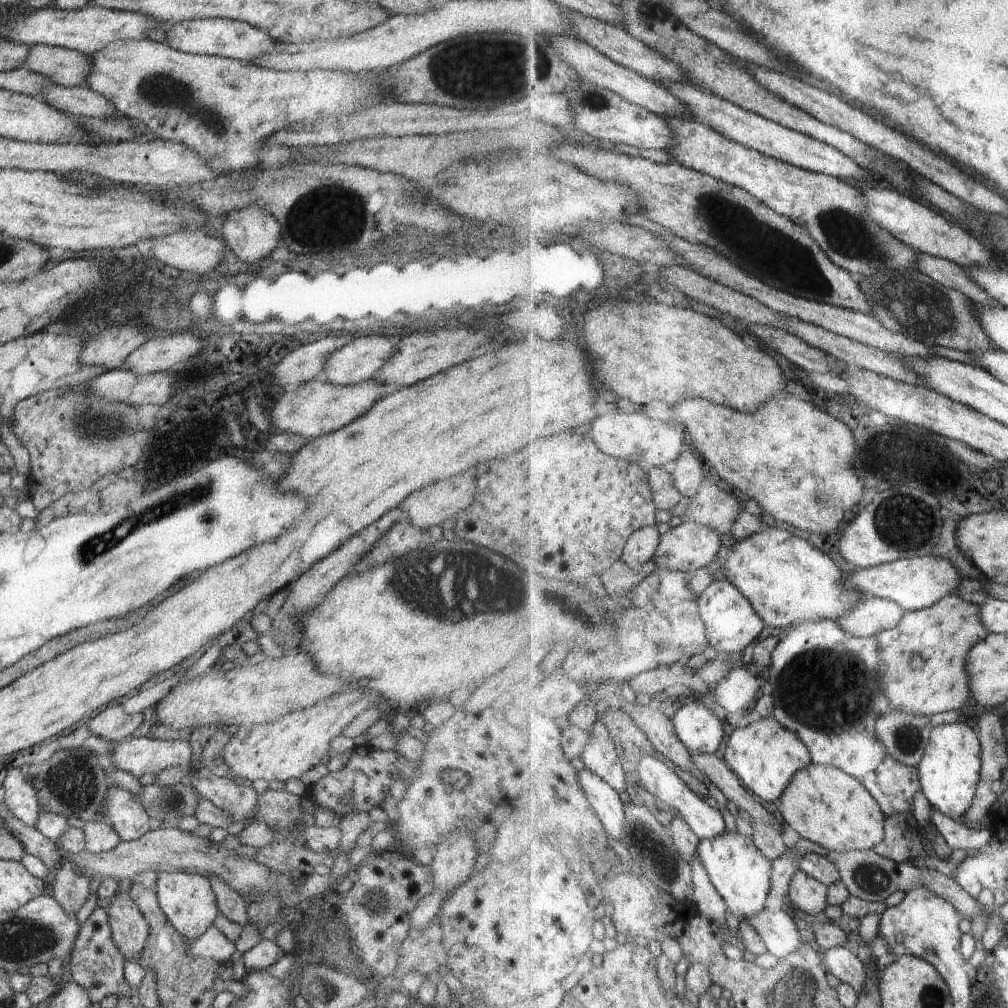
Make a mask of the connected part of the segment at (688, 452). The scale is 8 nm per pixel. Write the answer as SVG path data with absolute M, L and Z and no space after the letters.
M688 442L688 446L682 448L682 456L678 458L672 476L676 480L676 488L684 496L691 499L696 498L700 494L700 486L706 480L706 472L704 472L700 456L692 450L690 442Z

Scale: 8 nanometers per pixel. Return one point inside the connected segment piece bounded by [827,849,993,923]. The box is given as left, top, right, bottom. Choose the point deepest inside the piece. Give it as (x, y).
(869, 875)

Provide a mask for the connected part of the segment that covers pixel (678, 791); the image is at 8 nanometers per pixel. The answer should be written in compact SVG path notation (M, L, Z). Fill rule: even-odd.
M648 756L648 758L644 758L640 762L640 774L642 774L641 781L645 784L645 788L658 796L660 800L664 800L666 804L670 804L670 806L674 806L674 808L680 810L682 816L692 826L692 830L701 839L716 838L716 836L720 836L720 834L724 834L728 830L726 820L724 820L720 809L712 808L704 796L694 793L690 789L690 786L666 762L658 760L658 757Z

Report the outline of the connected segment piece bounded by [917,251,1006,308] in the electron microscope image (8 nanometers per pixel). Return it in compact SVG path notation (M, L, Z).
M917 251L918 268L924 274L928 274L938 281L940 284L954 290L960 290L976 304L984 306L998 306L998 308L1006 308L1002 302L998 302L998 298L994 300L986 288L982 288L974 278L968 276L966 268L957 262L932 256L931 254Z

